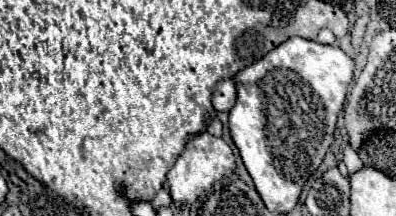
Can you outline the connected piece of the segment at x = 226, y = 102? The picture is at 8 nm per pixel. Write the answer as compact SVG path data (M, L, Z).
M225 79L225 81L217 83L213 97L211 97L211 103L217 111L231 111L231 107L235 105L235 83L233 83L233 79Z

